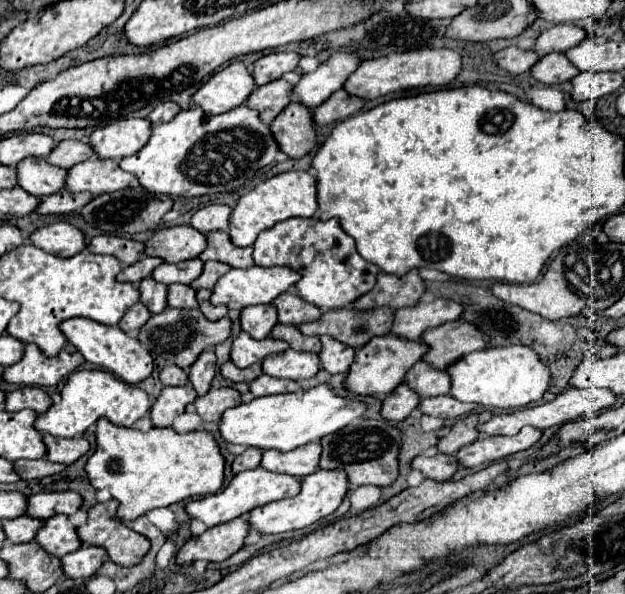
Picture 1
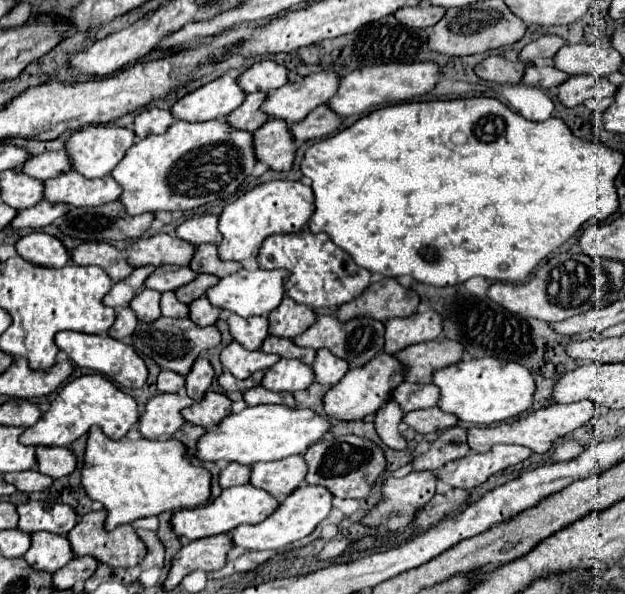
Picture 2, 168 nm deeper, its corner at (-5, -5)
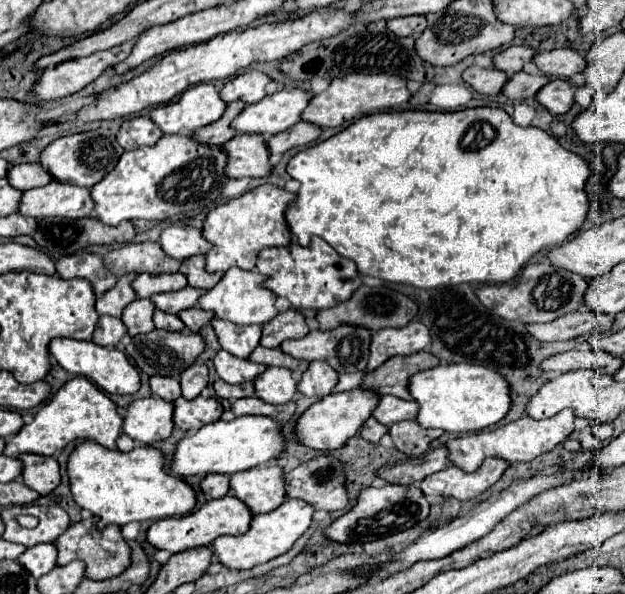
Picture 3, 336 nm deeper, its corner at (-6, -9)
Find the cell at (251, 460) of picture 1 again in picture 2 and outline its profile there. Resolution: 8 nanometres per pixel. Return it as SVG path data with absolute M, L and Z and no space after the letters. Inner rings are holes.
M230 463L226 469L222 469L220 473L220 485L226 487L234 487L234 485L244 485L250 481L250 473L252 473L252 465L238 465L238 463Z

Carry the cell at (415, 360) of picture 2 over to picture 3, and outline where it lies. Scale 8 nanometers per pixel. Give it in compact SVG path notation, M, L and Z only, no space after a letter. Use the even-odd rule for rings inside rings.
M415 353L411 357L391 357L391 361L385 361L381 367L367 371L361 381L361 389L371 389L377 395L393 395L399 399L409 401L411 395L407 393L407 377L411 373L429 369L439 365L437 357L431 357L431 353Z

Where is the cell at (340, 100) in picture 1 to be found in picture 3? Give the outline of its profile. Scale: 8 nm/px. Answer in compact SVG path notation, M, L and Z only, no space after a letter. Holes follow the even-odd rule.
M299 121L291 129L287 129L283 133L277 133L275 137L267 139L267 149L269 149L271 155L285 153L293 147L303 147L303 145L313 143L319 135L321 135L321 129L317 125L311 125L307 121Z

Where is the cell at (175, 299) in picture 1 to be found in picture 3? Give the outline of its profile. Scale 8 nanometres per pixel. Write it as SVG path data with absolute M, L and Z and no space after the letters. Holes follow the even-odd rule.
M163 311L153 313L153 323L155 323L155 329L165 329L165 331L183 331L185 329L183 321L179 321L177 315L169 315Z

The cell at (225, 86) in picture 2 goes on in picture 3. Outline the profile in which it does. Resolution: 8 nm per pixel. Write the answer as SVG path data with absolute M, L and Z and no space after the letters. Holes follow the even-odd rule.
M199 83L189 87L177 103L173 101L151 109L149 117L167 135L189 135L191 131L217 121L225 107L227 105L219 99L217 89L211 83Z

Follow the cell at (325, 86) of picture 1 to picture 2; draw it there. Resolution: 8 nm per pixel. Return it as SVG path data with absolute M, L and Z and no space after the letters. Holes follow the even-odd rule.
M318 71L304 77L300 83L286 83L272 91L262 109L272 119L298 123L318 105L328 103L338 93L338 87L340 75L336 71Z

